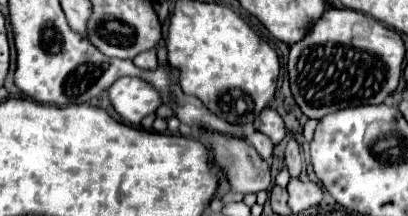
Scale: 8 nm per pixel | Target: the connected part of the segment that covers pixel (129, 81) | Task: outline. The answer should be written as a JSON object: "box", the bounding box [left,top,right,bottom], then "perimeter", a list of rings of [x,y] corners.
{"box":[108,77,162,125],"perimeter":[[[120,77],[110,85],[108,97],[122,121],[132,125],[138,125],[146,115],[154,113],[162,105],[156,89],[150,89],[150,85],[146,87],[146,83],[138,81],[138,77]]]}

